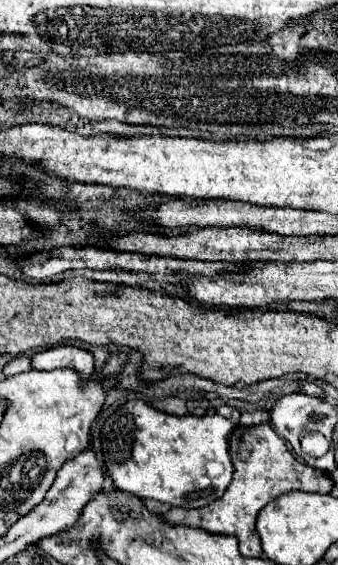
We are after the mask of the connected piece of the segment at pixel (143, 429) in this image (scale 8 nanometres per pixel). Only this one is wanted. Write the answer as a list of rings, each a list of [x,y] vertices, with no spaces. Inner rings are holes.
[[[129,400],[101,428],[103,458],[119,490],[181,508],[203,508],[221,498],[233,480],[229,436],[235,424],[221,414],[175,416]]]

